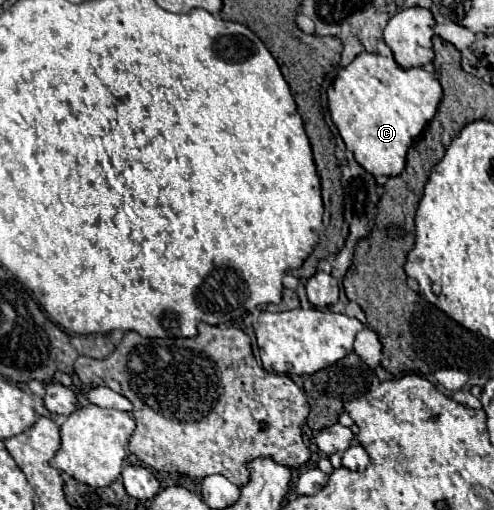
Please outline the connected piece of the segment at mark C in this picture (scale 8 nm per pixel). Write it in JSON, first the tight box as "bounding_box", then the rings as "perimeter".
{"bounding_box":[327,54,443,176],"perimeter":[[[359,54],[349,66],[339,70],[333,86],[327,90],[331,94],[331,120],[337,126],[347,150],[355,154],[355,160],[373,176],[395,176],[405,168],[405,156],[411,142],[423,132],[437,112],[443,98],[439,80],[423,68],[401,68],[395,58],[385,58],[381,54]]]}

